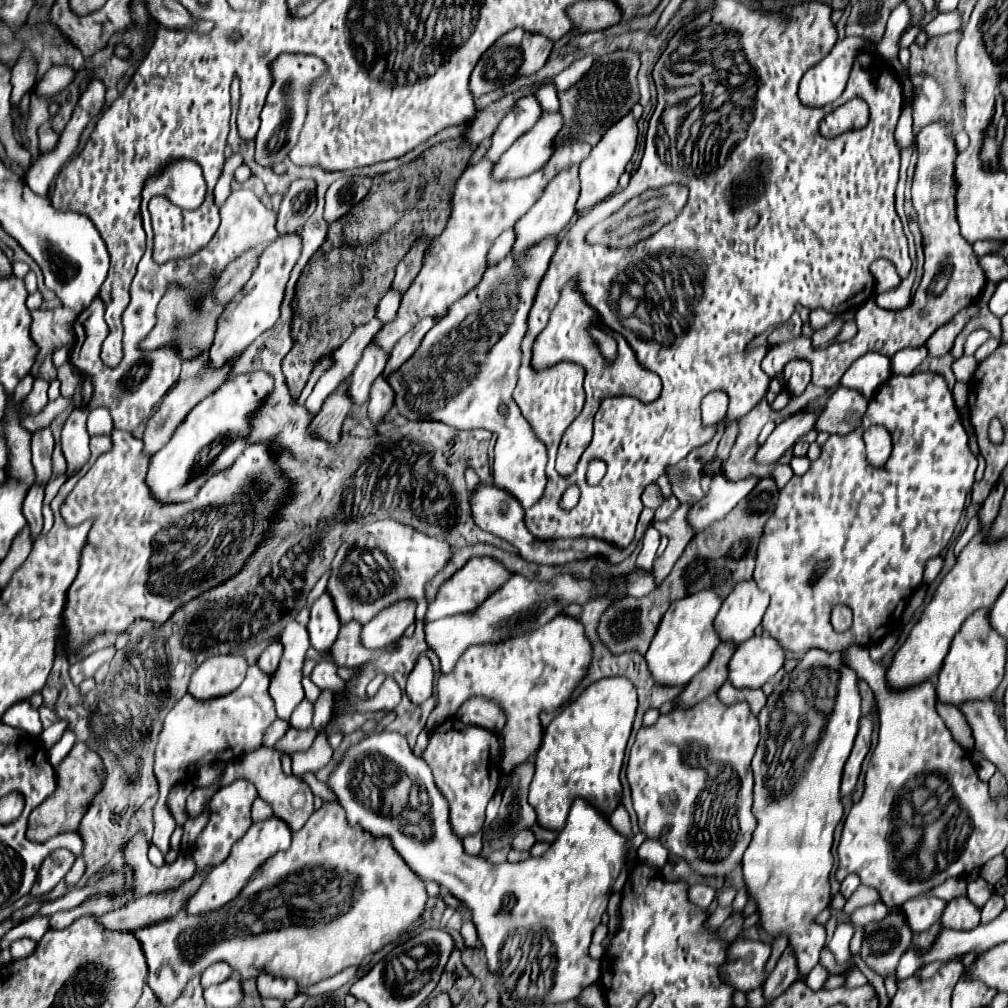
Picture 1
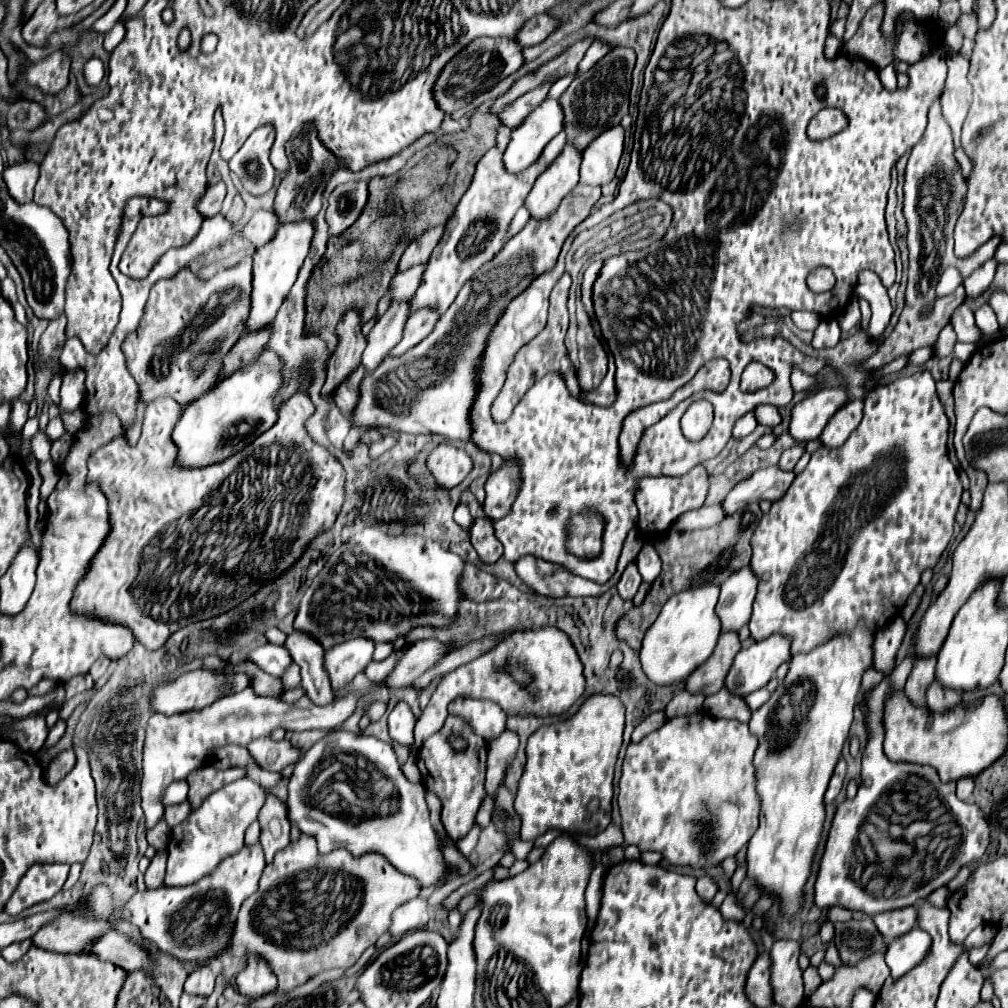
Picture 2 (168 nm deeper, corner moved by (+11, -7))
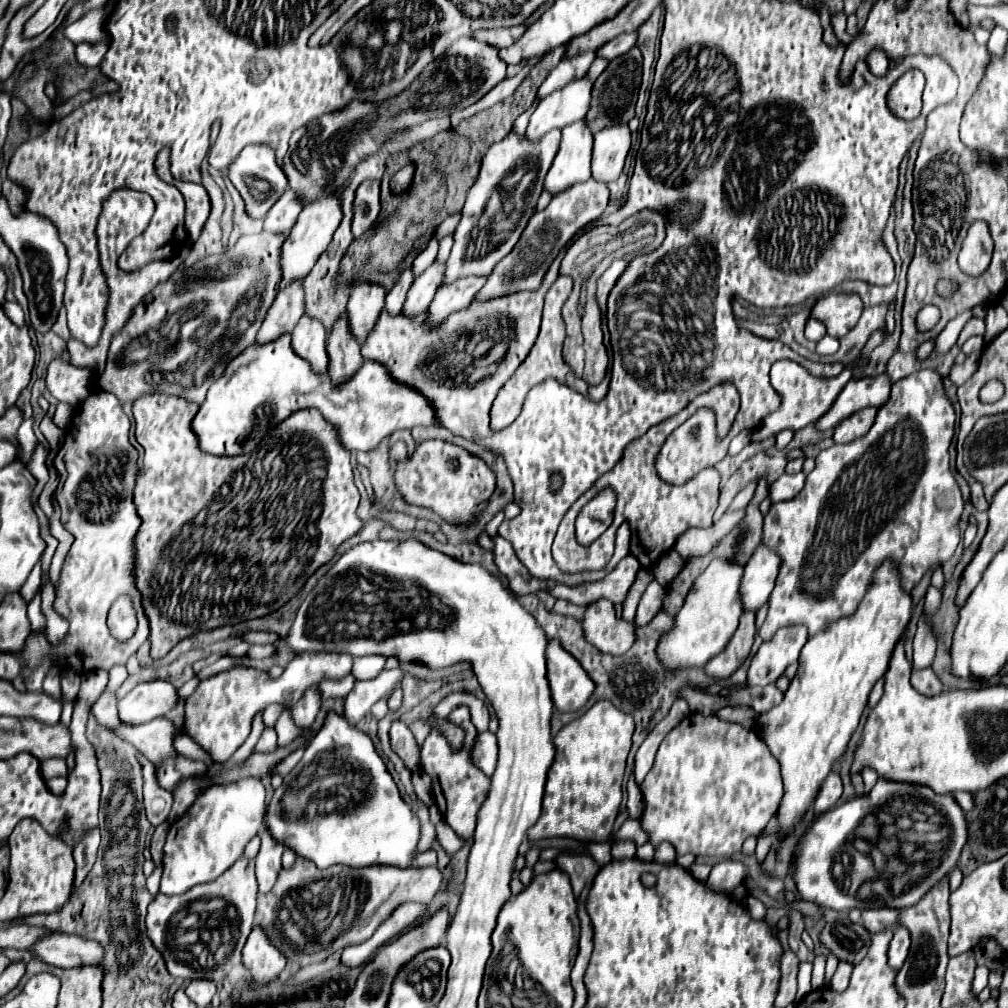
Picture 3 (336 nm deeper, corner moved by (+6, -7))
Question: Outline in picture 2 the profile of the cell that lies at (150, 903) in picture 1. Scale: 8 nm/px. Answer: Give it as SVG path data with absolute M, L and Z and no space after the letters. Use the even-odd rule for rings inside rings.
M62 914L60 918L44 924L32 936L32 942L44 950L74 954L92 946L108 930L114 930L112 924L112 920Z

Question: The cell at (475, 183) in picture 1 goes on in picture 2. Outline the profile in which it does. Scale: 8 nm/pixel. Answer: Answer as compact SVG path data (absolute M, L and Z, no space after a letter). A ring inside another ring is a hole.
M560 132L544 148L544 154L540 156L540 160L534 162L528 170L524 170L524 174L506 174L504 164L502 164L502 152L498 148L490 148L480 158L470 188L464 192L464 196L460 198L454 214L446 222L446 230L444 230L442 238L438 240L430 260L426 264L422 284L418 286L418 290L416 290L416 294L412 296L412 302L410 302L410 310L408 310L410 316L420 308L432 308L438 314L444 314L450 308L456 294L474 276L474 272L484 262L492 260L500 252L500 248L504 246L506 228L508 228L512 216L524 204L528 192L532 190L532 186L536 182L536 178L562 154L564 146L566 146L566 134ZM476 224L486 224L488 226L488 238L466 238L468 230L474 228Z

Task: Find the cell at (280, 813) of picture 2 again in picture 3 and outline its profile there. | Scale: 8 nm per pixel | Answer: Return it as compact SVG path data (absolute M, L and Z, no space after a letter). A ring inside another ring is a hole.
M261 832L261 848L255 858L255 874L257 874L257 884L259 892L267 894L281 870L281 854L285 852L285 846L279 846L279 842L273 842L269 838L269 832Z

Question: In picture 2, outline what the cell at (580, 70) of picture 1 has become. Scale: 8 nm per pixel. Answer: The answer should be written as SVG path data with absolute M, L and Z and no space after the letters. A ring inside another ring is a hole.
M592 42L592 46L586 50L584 58L580 60L576 74L584 74L584 70L590 70L604 54L608 54L608 50L610 50L610 48L608 48L604 42Z

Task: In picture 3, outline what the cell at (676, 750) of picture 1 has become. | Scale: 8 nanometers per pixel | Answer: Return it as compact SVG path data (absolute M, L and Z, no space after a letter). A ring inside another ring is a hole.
M691 714L687 718L683 718L661 742L657 754L655 754L655 762L653 768L649 770L649 774L645 776L645 780L641 782L641 794L643 794L643 814L641 814L641 824L643 828L649 832L651 836L651 844L659 846L661 842L669 842L675 846L677 856L683 854L695 854L695 856L721 856L721 858L731 858L733 854L737 854L741 850L741 844L747 836L759 836L761 830L767 826L767 822L777 814L781 798L783 798L783 782L781 782L781 772L777 766L775 756L771 754L769 746L765 744L765 740L761 738L757 728L743 728L741 724L733 724L733 722L725 722L719 720L715 714L711 716L701 716L701 714Z

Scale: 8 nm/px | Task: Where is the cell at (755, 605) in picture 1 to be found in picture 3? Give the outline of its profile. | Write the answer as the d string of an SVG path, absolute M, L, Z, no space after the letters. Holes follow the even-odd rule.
M765 544L757 546L757 550L745 564L745 574L741 582L741 600L745 610L755 612L767 602L769 594L775 588L779 566L781 556L775 550Z

